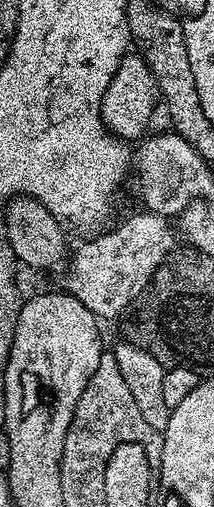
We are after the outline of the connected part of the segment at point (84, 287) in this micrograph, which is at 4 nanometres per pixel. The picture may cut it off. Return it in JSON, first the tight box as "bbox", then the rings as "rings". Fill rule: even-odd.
{"bbox":[68,210,175,321],"rings":[[[138,210],[135,216],[116,224],[109,230],[99,231],[93,238],[87,239],[90,240],[87,244],[79,246],[74,256],[71,284],[68,285],[69,291],[76,294],[84,306],[88,306],[88,310],[92,310],[92,314],[103,321],[113,316],[121,317],[134,303],[134,297],[149,287],[159,266],[171,259],[175,251],[175,225],[160,214]]]}

